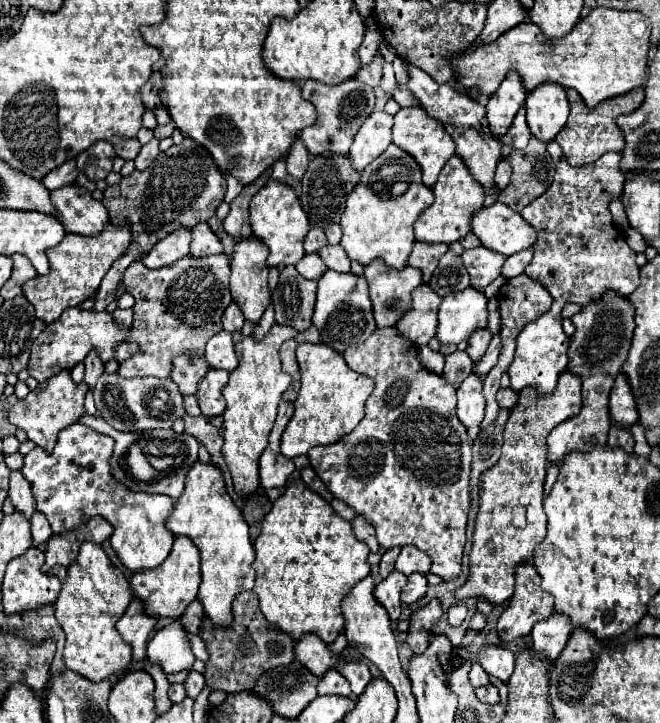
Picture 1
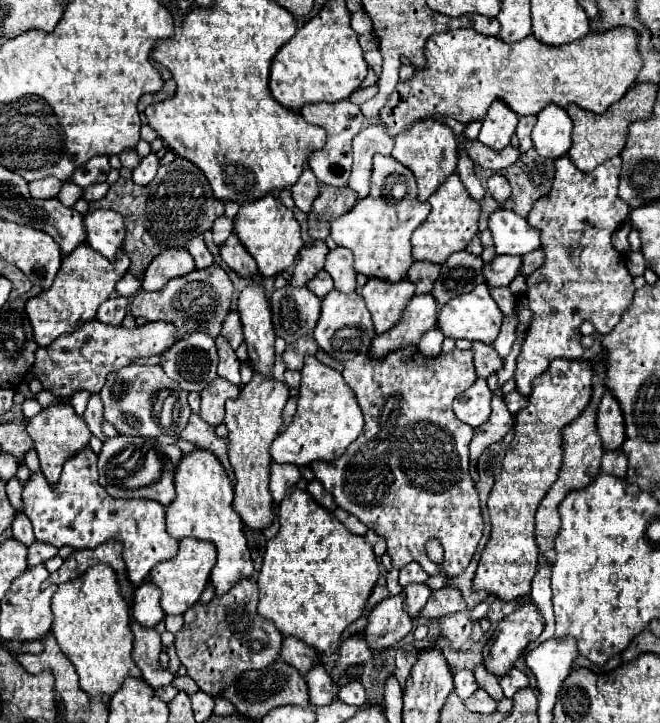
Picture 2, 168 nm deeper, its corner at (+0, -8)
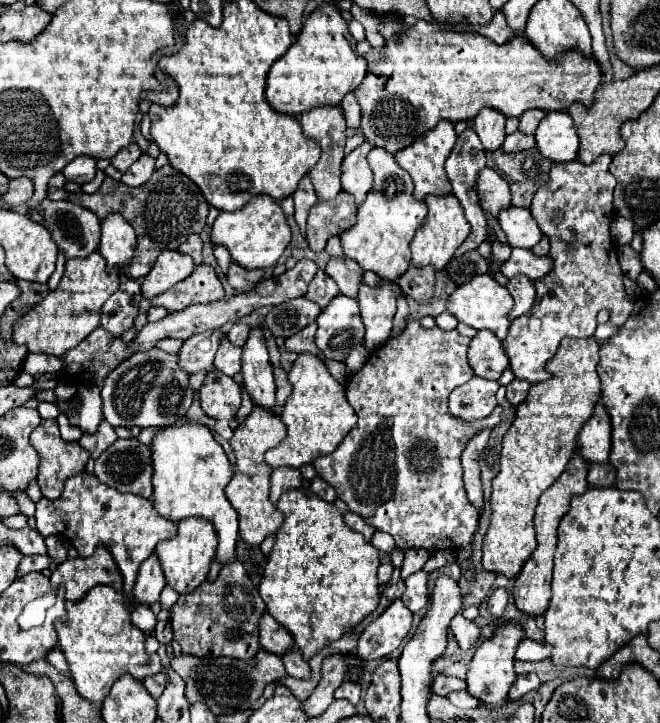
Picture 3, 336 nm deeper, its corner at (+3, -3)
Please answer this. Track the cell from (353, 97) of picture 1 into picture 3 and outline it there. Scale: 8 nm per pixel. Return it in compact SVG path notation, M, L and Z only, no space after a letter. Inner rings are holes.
M318 107L318 109L302 113L300 115L300 125L302 125L302 133L306 137L314 139L322 149L322 157L316 163L316 167L310 171L310 179L314 183L316 193L318 193L318 199L320 201L330 201L342 191L342 187L340 187L340 165L342 165L342 159L344 159L344 145L346 145L344 115L342 115L340 107Z

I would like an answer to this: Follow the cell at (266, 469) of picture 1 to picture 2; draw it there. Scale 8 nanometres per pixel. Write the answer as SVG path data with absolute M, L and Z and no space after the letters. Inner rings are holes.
M271 462L269 466L269 490L273 496L273 502L279 504L285 496L285 490L293 484L297 484L299 480L299 468L295 468L293 464L277 464Z

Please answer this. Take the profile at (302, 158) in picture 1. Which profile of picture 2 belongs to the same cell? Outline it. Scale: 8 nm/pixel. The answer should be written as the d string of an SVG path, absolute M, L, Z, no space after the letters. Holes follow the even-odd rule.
M305 166L303 168L303 174L295 182L295 186L291 188L295 206L299 210L303 210L303 212L309 212L311 210L311 204L313 204L313 200L317 196L317 188L319 188L319 182L317 182L315 174L311 174L311 170Z

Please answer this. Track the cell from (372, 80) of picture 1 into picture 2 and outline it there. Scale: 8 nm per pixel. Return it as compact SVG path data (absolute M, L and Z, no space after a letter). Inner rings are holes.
M367 86L367 88L357 88L353 94L351 94L351 102L353 104L363 104L363 102L367 102L367 100L371 100L375 94L379 92L379 88L377 86Z

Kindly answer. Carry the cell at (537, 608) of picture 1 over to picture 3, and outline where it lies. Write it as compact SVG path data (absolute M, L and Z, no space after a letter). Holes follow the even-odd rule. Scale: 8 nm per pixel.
M506 623L500 625L500 629L484 643L480 643L480 647L476 649L470 665L468 665L468 675L466 675L466 691L476 697L480 701L480 705L484 707L502 707L508 701L508 689L514 685L516 681L516 673L514 673L514 651L518 647L518 643L524 639L524 631L520 625L516 623Z

